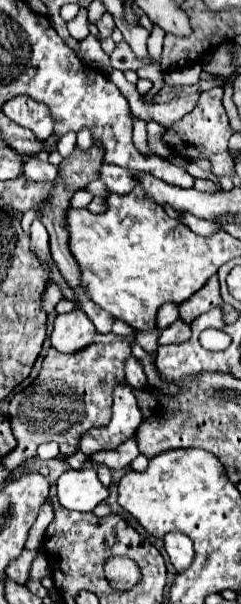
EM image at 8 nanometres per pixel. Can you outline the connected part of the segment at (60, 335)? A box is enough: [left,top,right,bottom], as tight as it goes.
[51,308,135,352]

